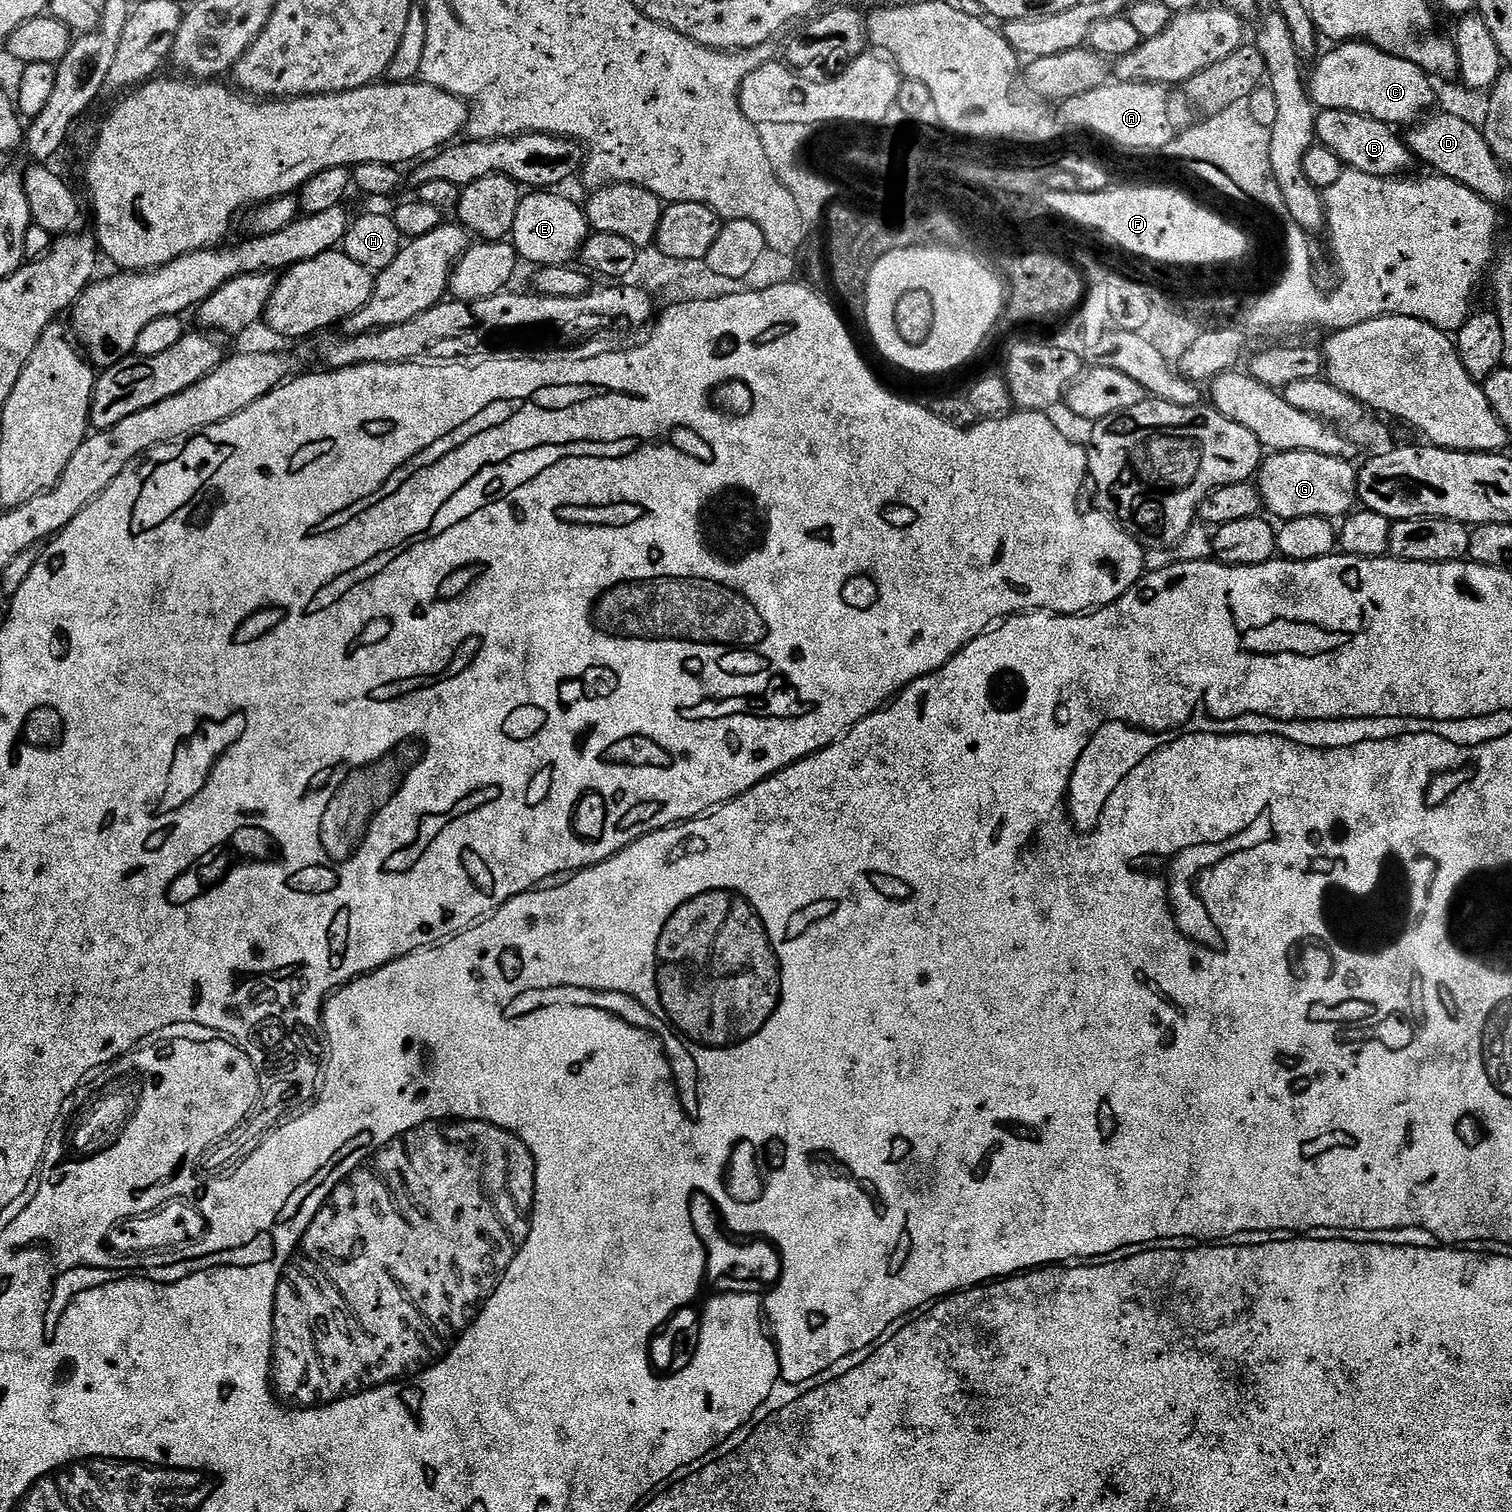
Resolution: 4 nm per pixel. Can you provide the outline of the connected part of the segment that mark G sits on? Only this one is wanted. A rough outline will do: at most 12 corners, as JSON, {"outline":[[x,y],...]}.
{"outline":[[1275,452],[1260,498],[1280,522],[1357,507],[1351,459]]}

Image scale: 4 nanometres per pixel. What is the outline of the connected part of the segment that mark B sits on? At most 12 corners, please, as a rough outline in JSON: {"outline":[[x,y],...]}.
{"outline":[[1323,110],[1316,139],[1351,171],[1399,177],[1414,164],[1395,127]]}

